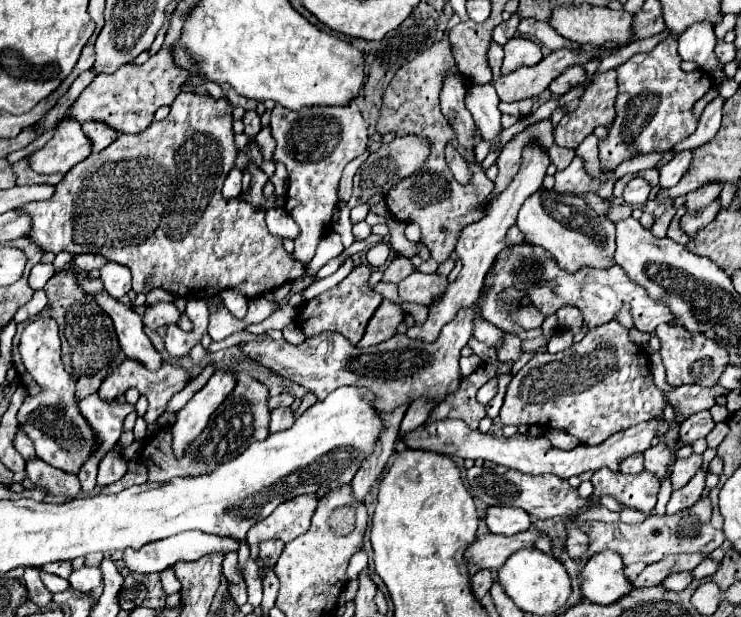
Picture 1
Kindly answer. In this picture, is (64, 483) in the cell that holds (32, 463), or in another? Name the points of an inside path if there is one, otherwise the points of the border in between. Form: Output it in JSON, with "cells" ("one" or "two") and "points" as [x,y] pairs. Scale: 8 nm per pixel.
{"cells":"one","points":[[49,472]]}

